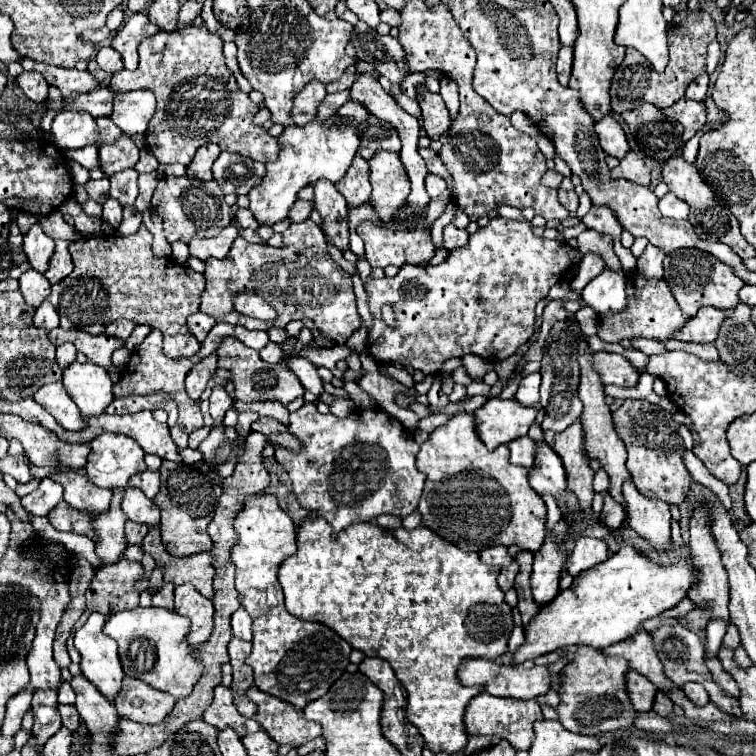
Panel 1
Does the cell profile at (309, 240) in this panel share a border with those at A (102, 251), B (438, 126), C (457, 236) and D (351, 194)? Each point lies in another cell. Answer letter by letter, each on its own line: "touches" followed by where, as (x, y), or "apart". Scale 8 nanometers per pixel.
A: touches (202, 291)
B: apart
C: apart
D: apart

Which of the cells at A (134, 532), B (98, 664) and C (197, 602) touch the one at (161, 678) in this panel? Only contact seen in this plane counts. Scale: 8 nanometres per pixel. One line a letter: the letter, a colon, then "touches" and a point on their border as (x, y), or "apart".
A: apart
B: touches (116, 644)
C: touches (189, 628)

